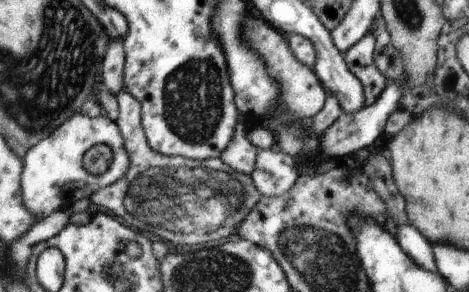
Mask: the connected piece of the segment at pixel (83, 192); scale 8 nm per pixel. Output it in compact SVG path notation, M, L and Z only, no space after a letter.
M73 114L63 124L43 138L34 147L29 148L22 160L21 192L24 208L36 218L47 217L59 210L69 209L81 198L89 199L95 192L110 186L121 179L129 168L129 158L126 156L123 142L113 121L105 116L87 118L81 114Z

